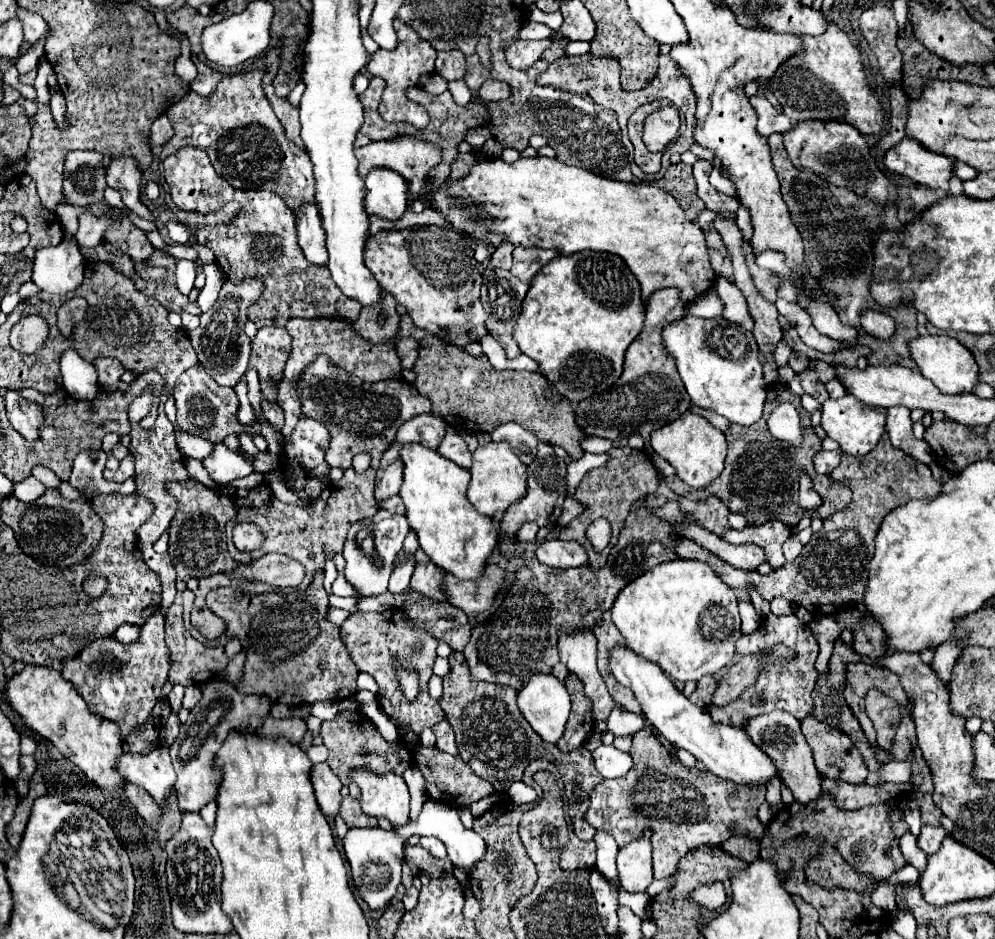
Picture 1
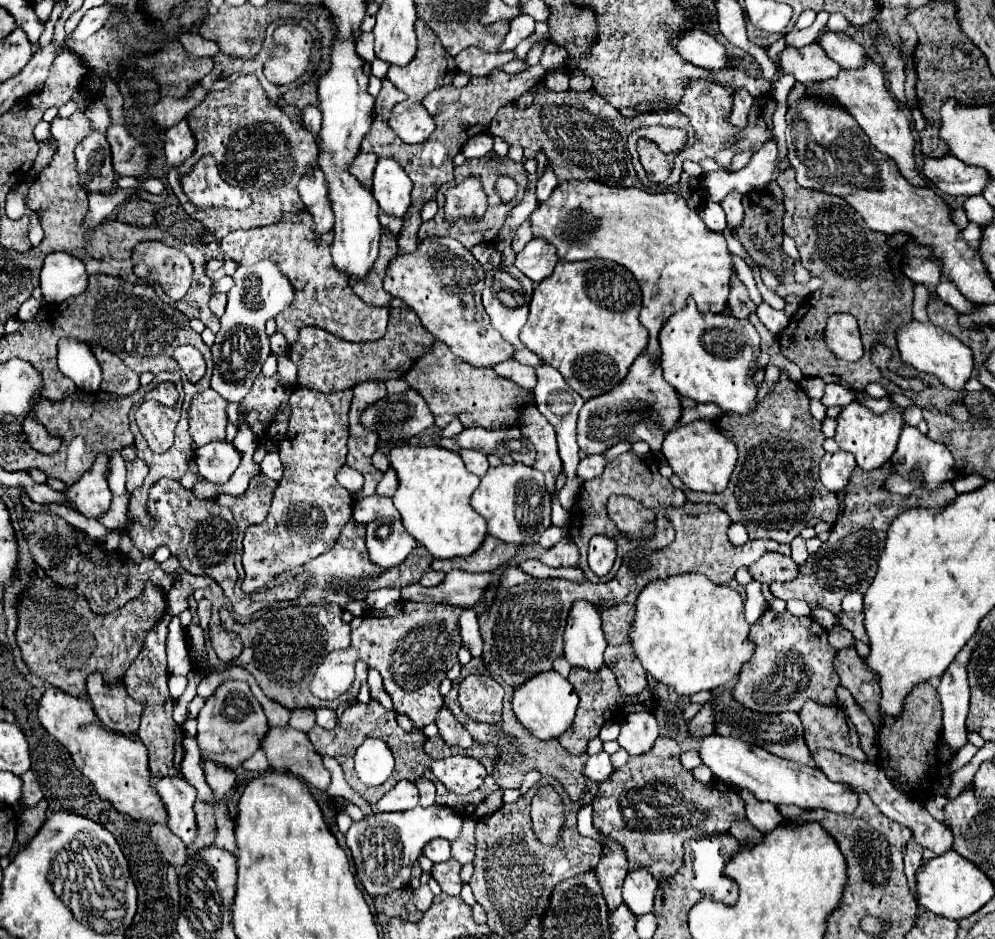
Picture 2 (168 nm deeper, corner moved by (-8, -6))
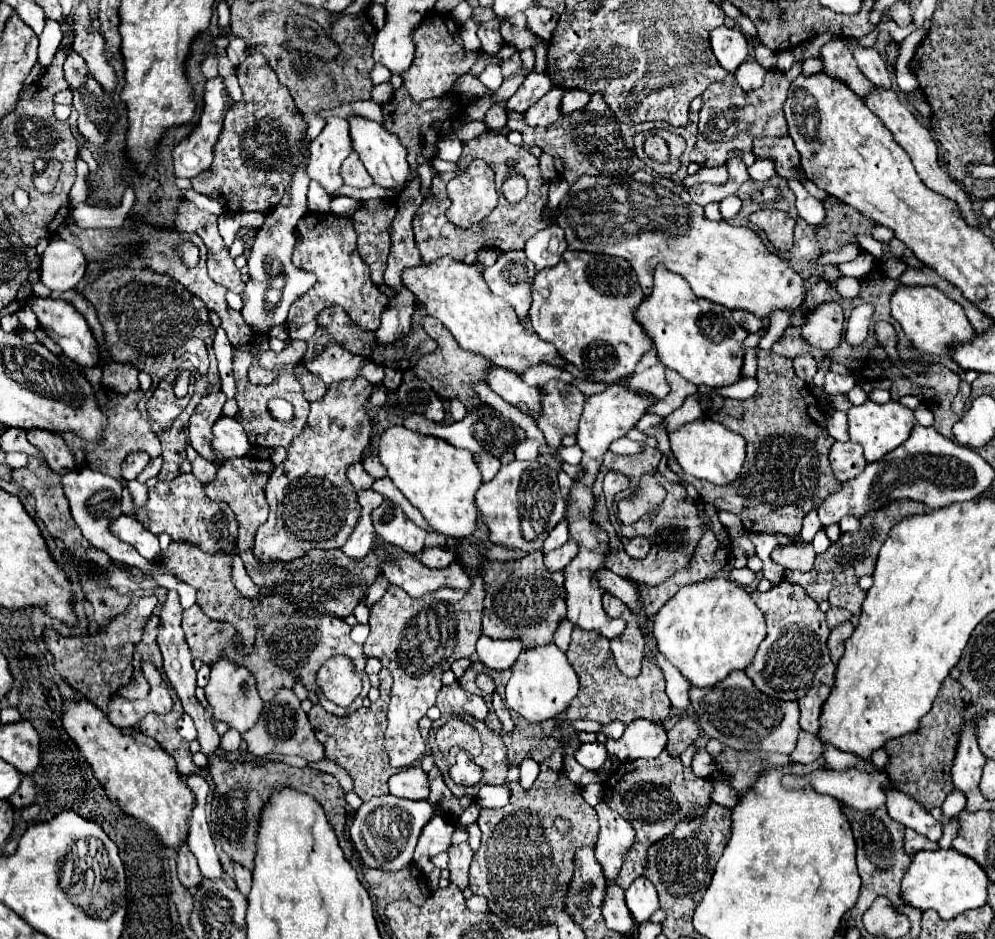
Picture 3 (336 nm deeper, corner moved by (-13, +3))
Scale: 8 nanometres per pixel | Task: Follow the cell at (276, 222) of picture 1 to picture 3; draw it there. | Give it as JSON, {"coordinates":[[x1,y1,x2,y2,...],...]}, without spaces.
{"coordinates":[[309,213,299,221,299,239,293,251,293,265,317,275,317,283,309,293,301,295,289,309,287,329,291,339,309,341,315,335,317,315,327,307,343,307,351,321,367,331,375,331,381,321,381,313,387,309,389,297,383,295,369,279,369,269,357,253,357,235,353,221,337,217,333,213]]}

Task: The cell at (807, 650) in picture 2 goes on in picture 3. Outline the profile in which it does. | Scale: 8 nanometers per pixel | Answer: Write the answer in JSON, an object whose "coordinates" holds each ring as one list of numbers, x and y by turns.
{"coordinates":[[779,583,773,585,771,591,767,593,759,593,753,591,751,593,753,603,763,611,765,619,767,619,767,637,763,639,763,643,759,645,757,657,751,661,751,665,745,669,745,673,749,675,749,679,755,683,755,687,775,699,801,699,811,687,815,685,827,685,833,687,835,685,835,665,829,659,829,649,827,649,827,637,831,633,831,629,825,623,825,613,819,609,819,603,813,601,805,589,801,589,801,585,793,585,793,583]]}

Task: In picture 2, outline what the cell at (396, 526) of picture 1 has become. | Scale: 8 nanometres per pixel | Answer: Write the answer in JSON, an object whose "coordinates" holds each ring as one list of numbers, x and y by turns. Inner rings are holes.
{"coordinates":[[382,518,382,520,374,520,366,526,366,544,368,544,368,552,372,562,376,562,382,568,390,568,396,564,402,564,408,554,418,546,418,542,404,530,400,520,394,518],[386,524,390,528,388,538,380,540,376,530,378,526]]}

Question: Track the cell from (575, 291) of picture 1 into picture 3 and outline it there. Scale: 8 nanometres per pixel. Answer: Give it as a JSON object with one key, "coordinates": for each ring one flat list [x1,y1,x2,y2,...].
{"coordinates":[[565,251,565,257,553,269,535,275,529,319,533,331,543,341,553,343,561,357,583,371,589,381,615,383,631,375,637,361,653,345,633,317,641,301,641,285,625,259]]}

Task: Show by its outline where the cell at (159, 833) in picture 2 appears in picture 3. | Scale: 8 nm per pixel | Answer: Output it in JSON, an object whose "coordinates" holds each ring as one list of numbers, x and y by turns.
{"coordinates":[[187,843,177,847,177,869,179,869,179,881,187,889,193,891,193,887,201,883,201,873,199,873,199,867,197,867,197,859,191,853,191,849,187,847]]}

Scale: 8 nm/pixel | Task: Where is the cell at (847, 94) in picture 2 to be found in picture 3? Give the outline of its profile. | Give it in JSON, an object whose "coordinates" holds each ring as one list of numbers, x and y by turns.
{"coordinates":[[873,85,873,89,863,97,863,101,865,101,865,105,881,119,881,123,893,133,893,139,895,139,895,143,897,145,901,145,905,151,907,151,907,155,911,157,911,161,913,161,913,167,915,167,915,171,919,173,919,177,921,177,921,181,929,187,929,189,933,189,933,191,937,191,937,193,941,193,941,195,945,195,945,197,949,197,949,199,953,199,953,201,957,201,959,203,959,207,961,207,961,213,963,213,963,219,969,223,969,225,973,225,973,227,977,227,979,225,979,221,977,221,977,217,975,217,975,213,971,211,971,203,969,203,969,199,967,199,967,195,965,195,965,191,963,191,963,187,961,185,957,185,955,181,951,181,951,177,941,169,941,165,939,165,939,153,937,153,937,143,933,141,933,137,931,137,931,133,929,133,929,129,925,129,923,127,923,123,913,115,913,111,907,107,907,105,901,105,901,101,899,101,899,97,897,97,897,93,893,91,893,89,881,89,881,87,877,87,877,85]]}

